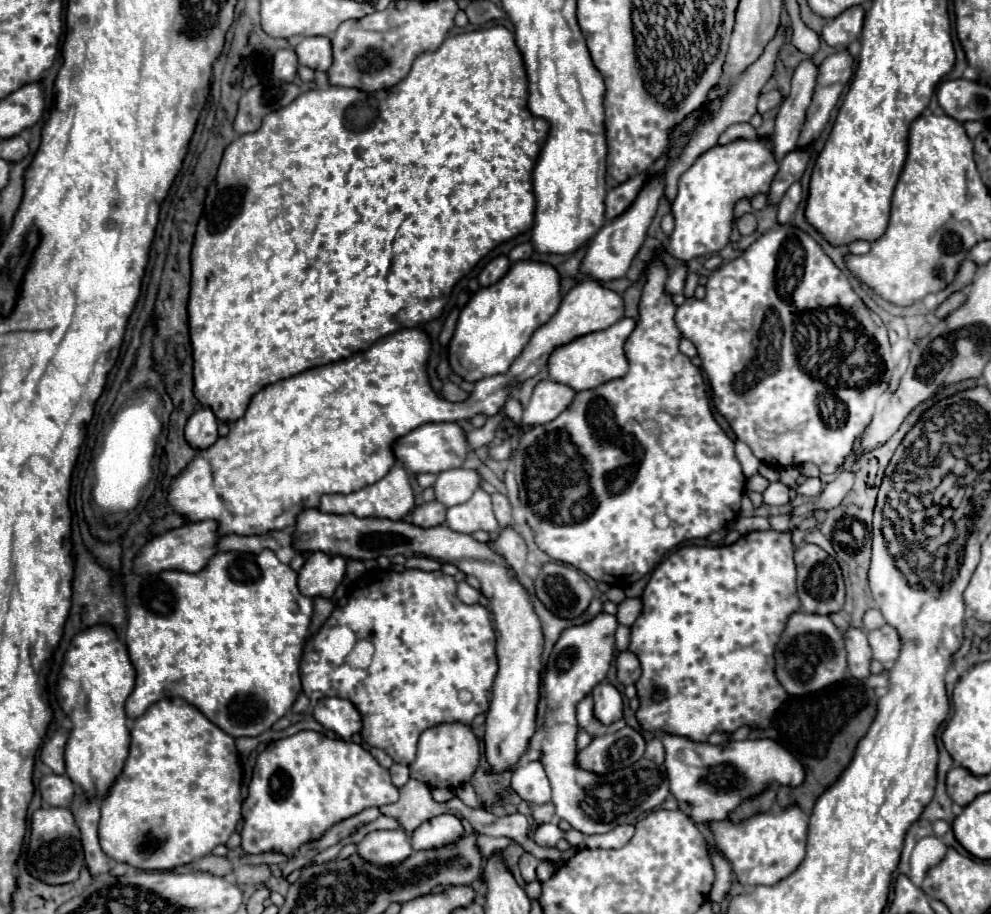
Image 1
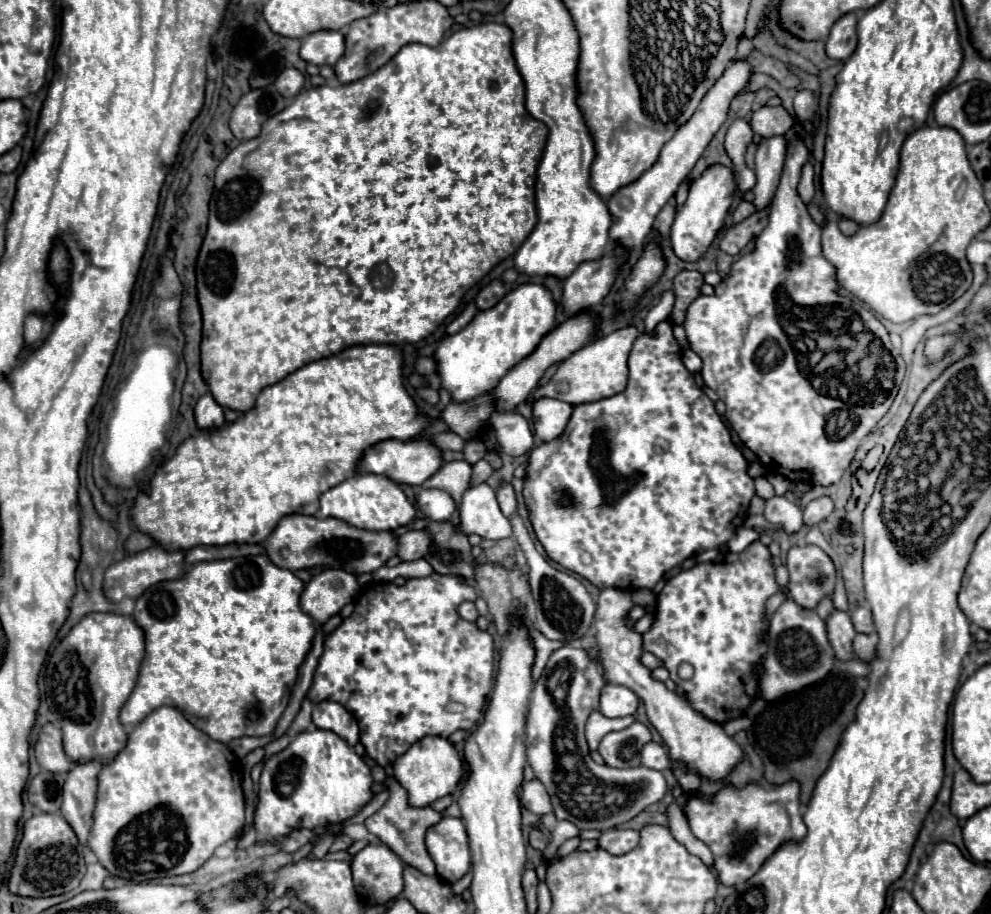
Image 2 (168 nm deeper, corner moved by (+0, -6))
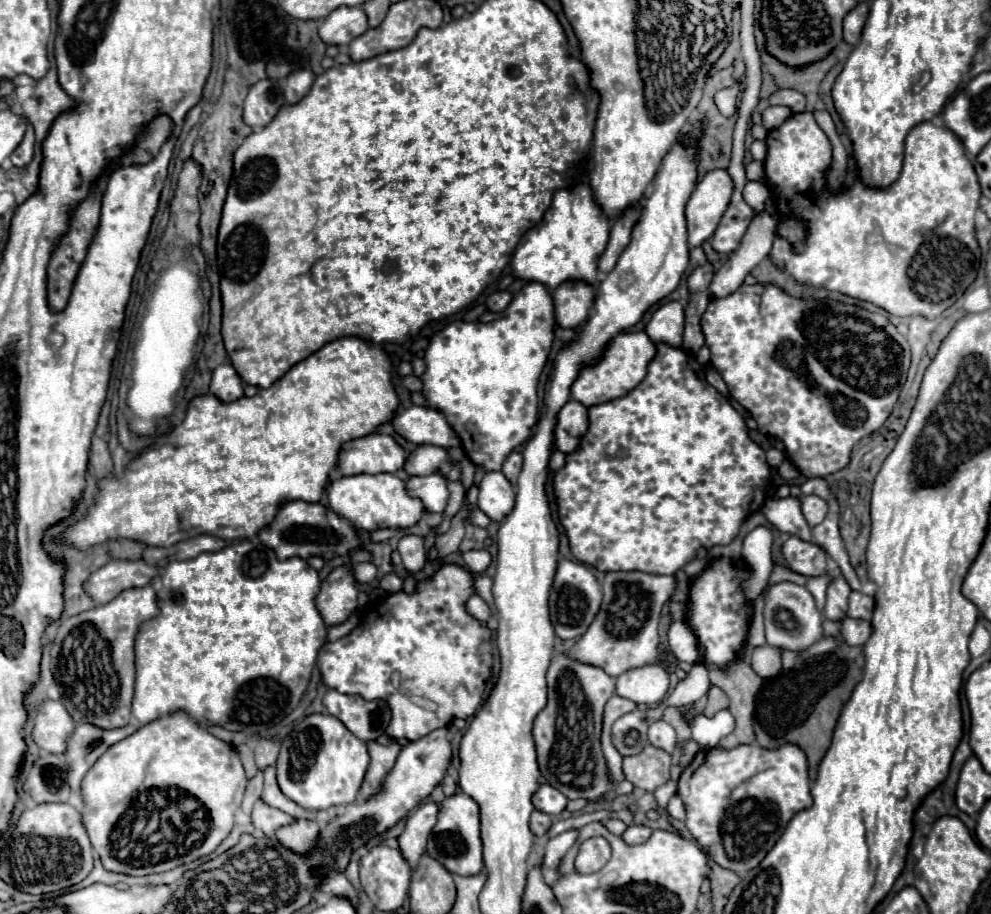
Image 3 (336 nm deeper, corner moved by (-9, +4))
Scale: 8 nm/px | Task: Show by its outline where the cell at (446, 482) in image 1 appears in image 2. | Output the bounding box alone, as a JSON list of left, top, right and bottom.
[418,488,456,520]

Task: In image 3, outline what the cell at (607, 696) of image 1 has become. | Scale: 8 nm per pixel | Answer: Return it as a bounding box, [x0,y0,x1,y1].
[617,658,671,704]

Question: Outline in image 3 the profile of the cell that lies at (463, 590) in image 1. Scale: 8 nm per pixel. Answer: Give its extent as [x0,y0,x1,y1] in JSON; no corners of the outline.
[467,594,491,620]

